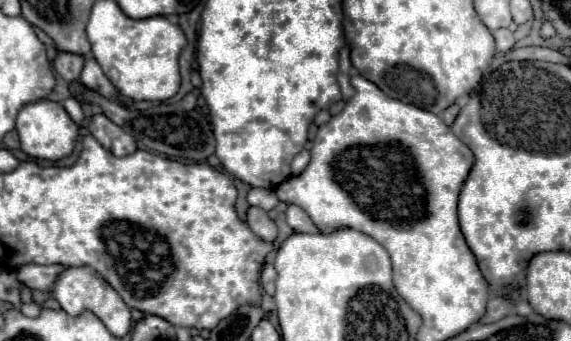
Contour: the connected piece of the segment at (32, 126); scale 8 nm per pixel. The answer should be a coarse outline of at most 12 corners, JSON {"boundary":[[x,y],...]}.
{"boundary":[[48,99],[16,117],[22,151],[34,159],[68,157],[78,125]]}

